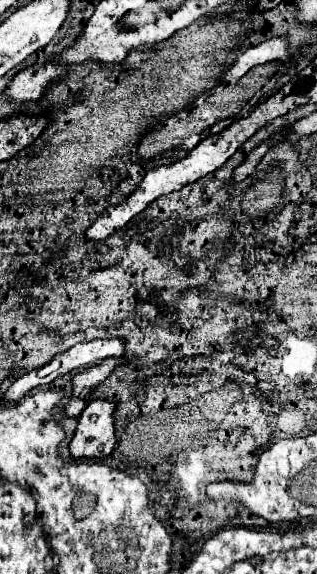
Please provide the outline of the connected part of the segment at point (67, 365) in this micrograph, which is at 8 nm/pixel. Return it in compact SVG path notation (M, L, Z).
M119 337L95 339L89 343L77 343L69 351L57 355L61 359L61 367L55 371L55 379L71 373L73 369L101 363L107 357L123 357L123 355L125 355L125 341Z

